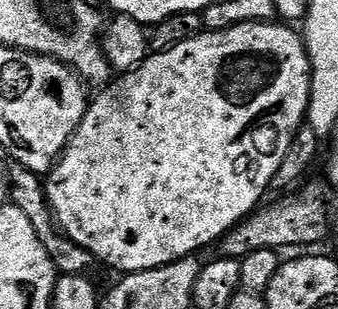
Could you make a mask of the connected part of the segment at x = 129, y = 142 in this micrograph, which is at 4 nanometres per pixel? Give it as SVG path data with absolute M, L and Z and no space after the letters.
M282 23L241 24L219 32L203 30L196 38L188 38L188 42L172 46L172 50L147 56L139 68L125 73L119 79L122 80L119 84L111 82L105 85L99 91L102 93L95 100L93 97L89 101L86 116L45 181L46 196L50 199L54 218L69 240L84 246L84 250L94 255L95 261L102 263L103 260L104 263L111 264L118 274L143 272L201 253L201 248L208 247L213 240L214 243L221 241L231 228L241 224L263 203L262 195L266 188L268 192L273 185L276 170L280 170L280 162L284 162L284 154L288 154L288 146L292 146L292 138L307 119L310 102L310 58L306 52L303 33L298 30L293 32L288 25Z

